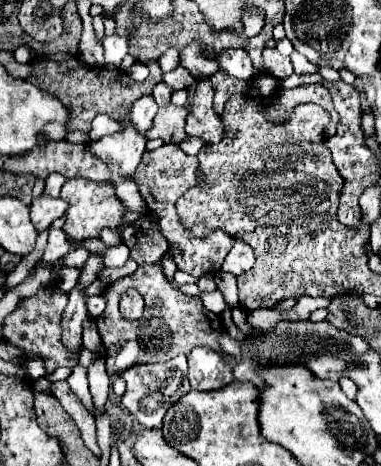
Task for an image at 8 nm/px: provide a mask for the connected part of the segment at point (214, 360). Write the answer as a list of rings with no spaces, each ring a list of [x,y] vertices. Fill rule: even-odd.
[[[195,348],[189,358],[189,382],[195,390],[219,390],[227,384],[231,384],[233,378],[233,366],[229,366],[219,352],[211,348]]]

